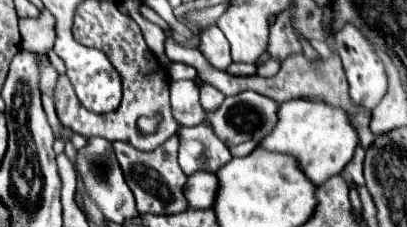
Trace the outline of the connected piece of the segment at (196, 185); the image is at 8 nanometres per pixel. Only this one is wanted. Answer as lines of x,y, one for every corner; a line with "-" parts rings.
195,172
185,182
185,198
189,208
211,208
217,192
217,176
211,172

